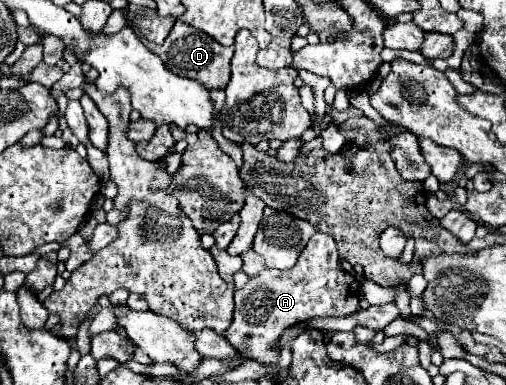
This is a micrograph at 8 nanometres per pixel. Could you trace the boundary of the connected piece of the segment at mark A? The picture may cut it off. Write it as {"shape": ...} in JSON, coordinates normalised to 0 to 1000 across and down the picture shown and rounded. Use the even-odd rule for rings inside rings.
{"shape":[[[626,603],[591,660],[575,701],[528,696],[492,722],[492,732],[464,758],[464,826],[449,852],[445,878],[488,930],[520,945],[547,945],[547,883],[555,862],[587,836],[642,821],[682,821],[709,805],[709,738],[694,712],[670,696],[670,660],[662,623],[650,608]]]}

